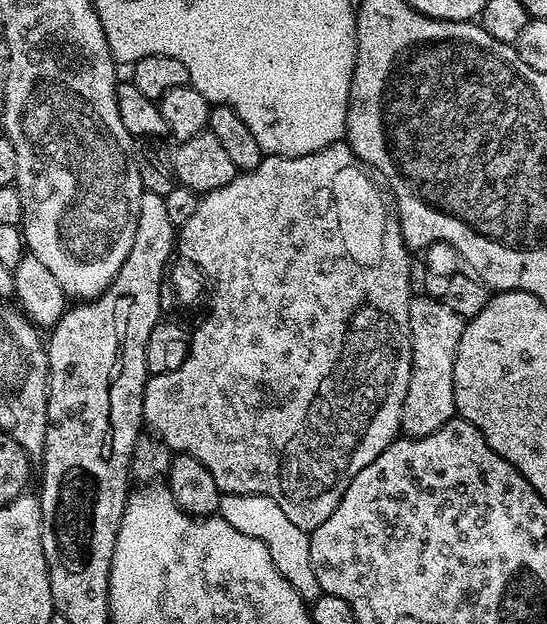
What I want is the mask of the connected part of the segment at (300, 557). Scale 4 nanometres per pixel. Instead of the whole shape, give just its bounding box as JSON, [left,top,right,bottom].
[217,493,321,603]

